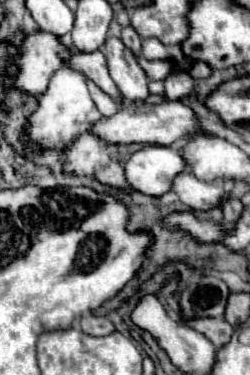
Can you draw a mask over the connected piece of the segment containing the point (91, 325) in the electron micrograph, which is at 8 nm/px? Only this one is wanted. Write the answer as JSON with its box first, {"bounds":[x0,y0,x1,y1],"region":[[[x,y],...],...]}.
{"bounds":[80,314,114,336],"region":[[[84,314],[80,318],[80,328],[84,334],[90,334],[90,336],[106,336],[114,332],[114,326],[108,318],[94,316],[94,314]]]}

